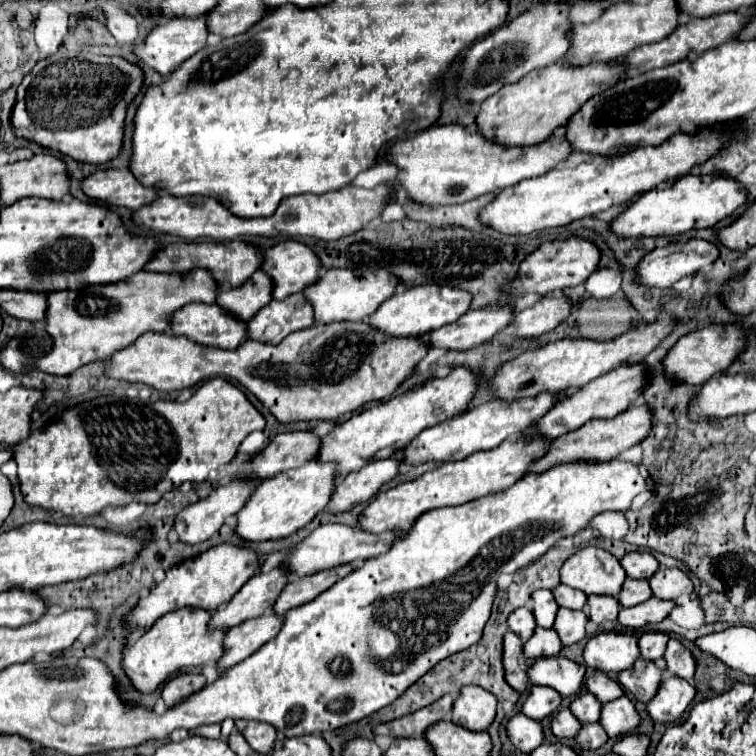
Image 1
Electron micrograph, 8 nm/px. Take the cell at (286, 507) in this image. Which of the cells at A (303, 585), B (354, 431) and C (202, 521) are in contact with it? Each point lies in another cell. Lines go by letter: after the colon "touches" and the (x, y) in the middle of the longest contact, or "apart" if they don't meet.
A: apart
B: touches (321, 463)
C: touches (245, 501)

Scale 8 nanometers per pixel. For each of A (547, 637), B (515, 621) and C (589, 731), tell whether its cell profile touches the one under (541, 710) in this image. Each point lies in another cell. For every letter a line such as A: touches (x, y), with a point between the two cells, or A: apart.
A: apart
B: apart
C: apart

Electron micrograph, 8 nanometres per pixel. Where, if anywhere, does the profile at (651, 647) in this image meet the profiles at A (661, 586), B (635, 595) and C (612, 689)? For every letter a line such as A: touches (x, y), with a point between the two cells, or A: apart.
A: apart
B: apart
C: apart

